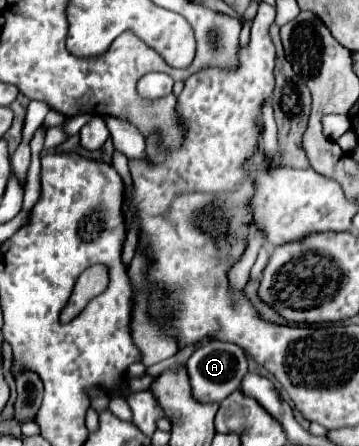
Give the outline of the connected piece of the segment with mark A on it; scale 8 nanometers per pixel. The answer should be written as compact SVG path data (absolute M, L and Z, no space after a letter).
M210 341L202 347L198 347L190 355L188 363L188 375L192 383L192 395L196 401L210 403L210 401L222 401L232 391L236 391L242 383L242 377L248 373L248 357L246 353L234 345L234 343L222 343L222 341Z

